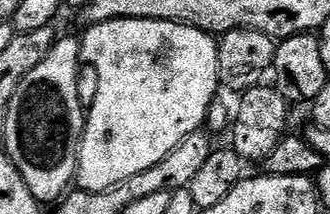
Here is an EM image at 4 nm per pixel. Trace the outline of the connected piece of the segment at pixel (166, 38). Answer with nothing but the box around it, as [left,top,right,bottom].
[76,20,220,194]

